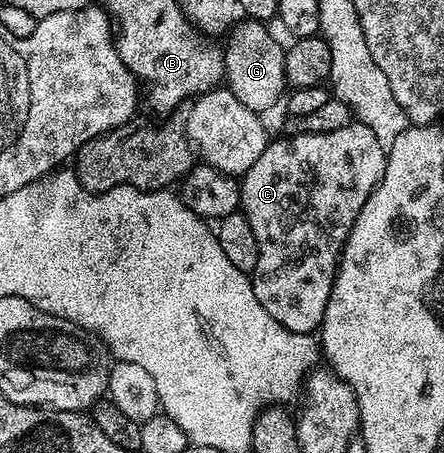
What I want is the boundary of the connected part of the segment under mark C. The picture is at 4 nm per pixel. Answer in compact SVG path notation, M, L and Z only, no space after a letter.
M357 120L351 121L350 125L344 128L336 128L336 132L320 132L319 134L294 132L291 134L291 138L282 138L279 142L271 141L267 145L266 151L260 156L260 160L256 160L256 164L252 164L252 168L248 168L248 172L241 175L242 200L240 210L241 213L245 214L248 224L252 224L252 232L256 236L258 259L256 260L252 281L258 306L264 312L268 312L268 316L272 320L284 324L284 328L301 334L314 334L321 327L324 310L328 308L328 300L334 283L334 273L338 270L338 260L342 257L342 246L346 242L346 237L350 234L356 216L360 216L360 210L364 208L368 196L382 181L382 174L386 170L387 147L382 146L380 140L376 140L376 136L372 136L372 128L362 125Z

